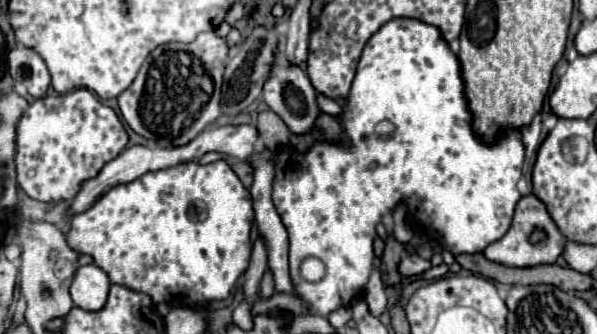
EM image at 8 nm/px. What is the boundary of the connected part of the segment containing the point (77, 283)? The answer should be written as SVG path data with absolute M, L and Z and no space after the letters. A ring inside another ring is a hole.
M96 264L80 266L70 284L72 302L78 308L84 308L90 312L94 312L106 304L108 290L110 290L110 280L108 280L106 272L102 272L102 268L98 268Z

